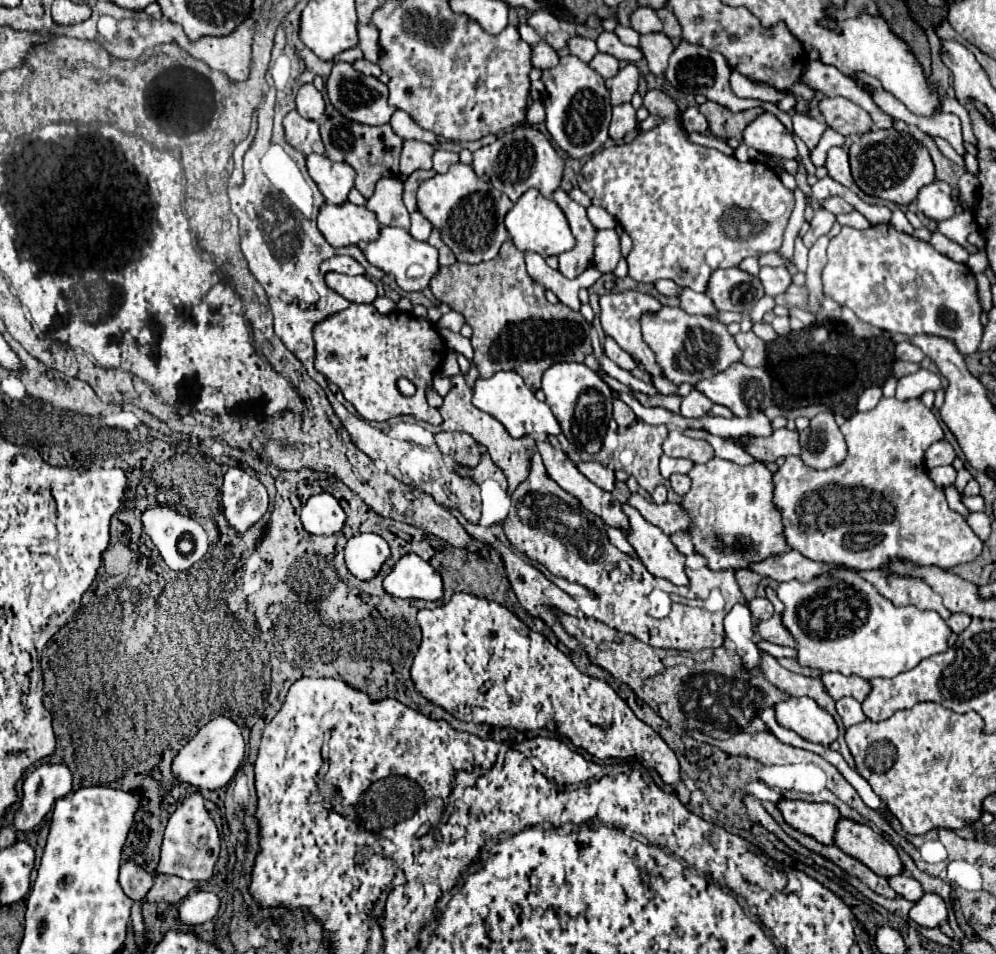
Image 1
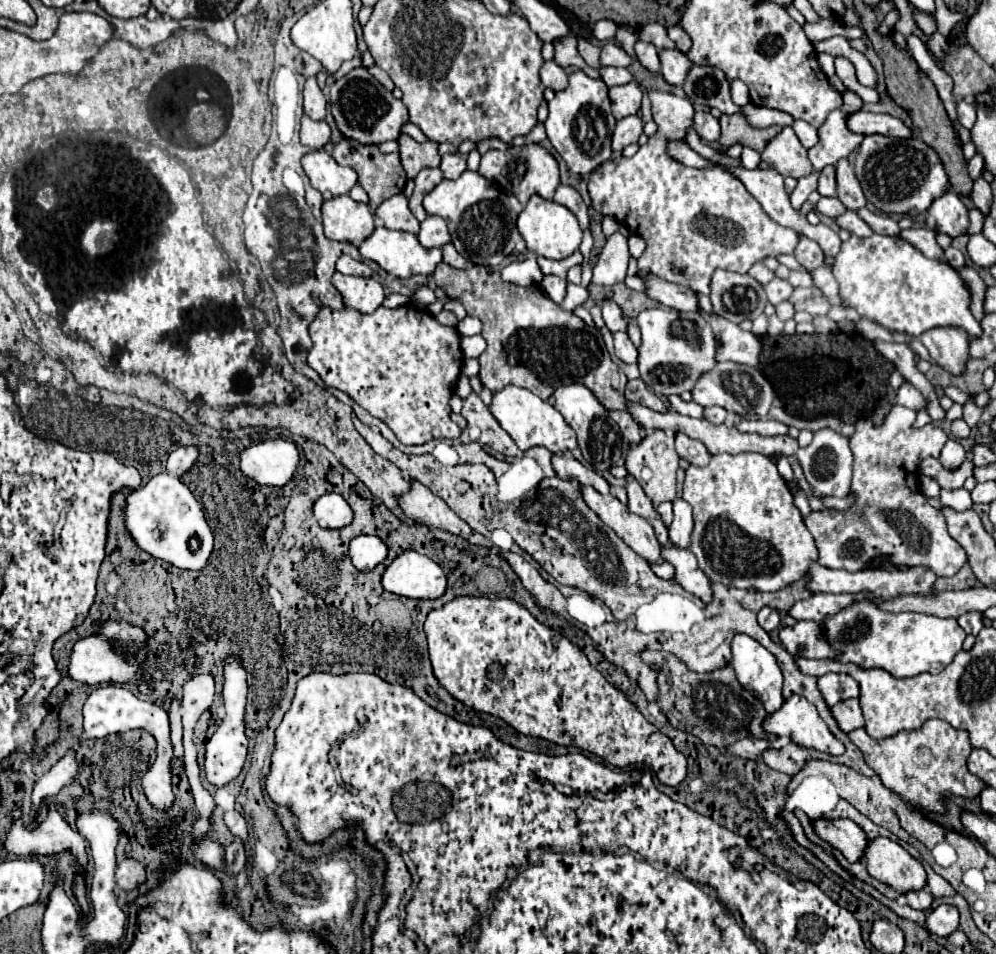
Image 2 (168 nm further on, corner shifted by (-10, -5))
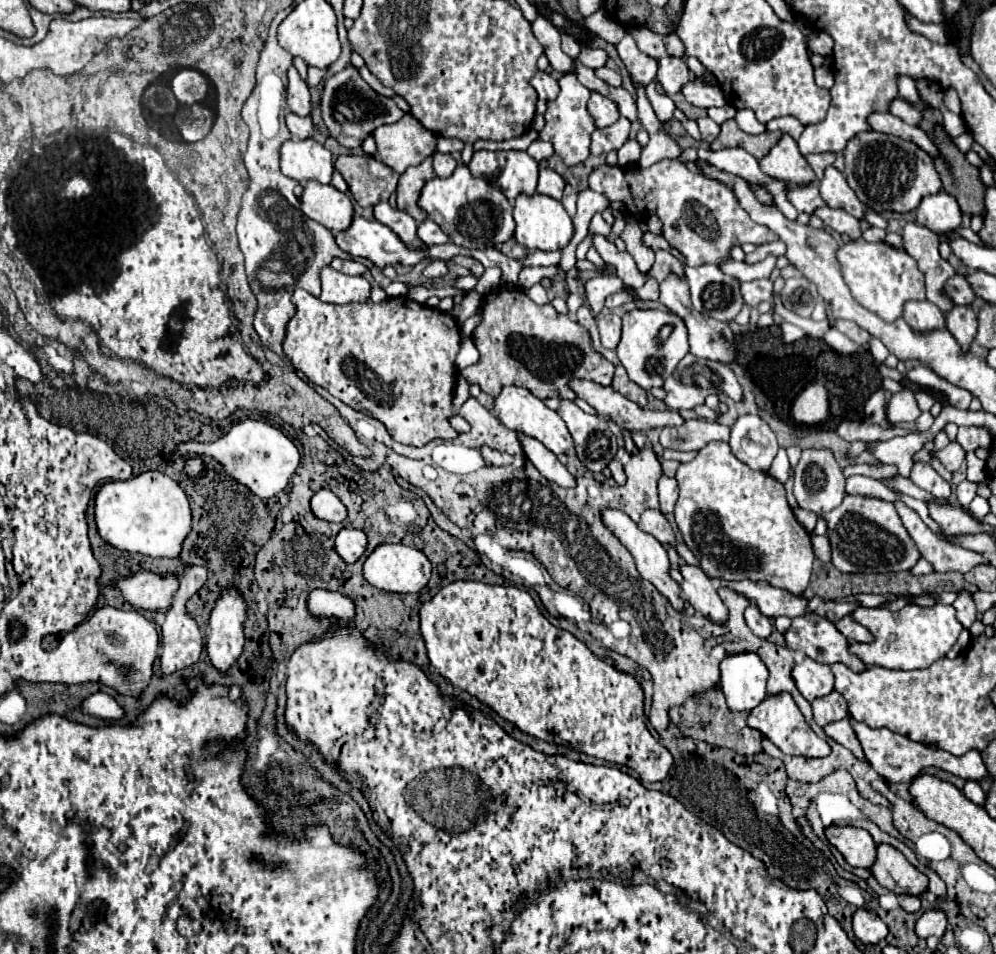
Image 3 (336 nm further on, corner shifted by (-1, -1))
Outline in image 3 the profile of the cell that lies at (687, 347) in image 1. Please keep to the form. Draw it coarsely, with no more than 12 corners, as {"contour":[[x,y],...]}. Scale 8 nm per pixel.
{"contour":[[675,313],[623,315],[617,357],[649,391],[689,353]]}

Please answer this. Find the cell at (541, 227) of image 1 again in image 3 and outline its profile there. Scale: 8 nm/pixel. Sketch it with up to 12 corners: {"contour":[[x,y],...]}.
{"contour":[[519,195],[515,239],[557,251],[573,237],[567,211],[553,197]]}

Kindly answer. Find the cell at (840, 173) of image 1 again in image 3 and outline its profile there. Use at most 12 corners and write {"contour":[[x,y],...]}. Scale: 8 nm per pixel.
{"contour":[[829,165],[819,185],[829,207],[861,219],[863,205],[843,173]]}

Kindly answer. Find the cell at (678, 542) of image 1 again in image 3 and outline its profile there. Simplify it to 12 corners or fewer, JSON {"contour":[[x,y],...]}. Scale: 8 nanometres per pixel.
{"contour":[[669,477],[659,481],[661,513],[669,515],[677,503],[677,481]]}

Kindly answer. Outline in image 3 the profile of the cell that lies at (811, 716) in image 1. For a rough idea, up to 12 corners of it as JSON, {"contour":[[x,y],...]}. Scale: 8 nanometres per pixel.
{"contour":[[789,693],[761,701],[747,725],[787,755],[827,757]]}

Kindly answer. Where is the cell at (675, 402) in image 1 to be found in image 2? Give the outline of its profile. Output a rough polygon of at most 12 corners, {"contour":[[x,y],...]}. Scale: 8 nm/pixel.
{"contour":[[640,379],[628,381],[626,399],[658,411],[666,405]]}

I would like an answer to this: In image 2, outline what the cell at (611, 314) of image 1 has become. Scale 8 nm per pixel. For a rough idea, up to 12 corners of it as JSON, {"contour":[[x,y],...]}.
{"contour":[[612,299],[602,301],[602,317],[614,333],[628,327],[628,317]]}

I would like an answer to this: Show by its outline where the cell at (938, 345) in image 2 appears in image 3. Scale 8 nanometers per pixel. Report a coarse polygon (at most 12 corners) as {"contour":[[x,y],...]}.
{"contour":[[909,301],[903,319],[917,333],[945,329],[931,301]]}

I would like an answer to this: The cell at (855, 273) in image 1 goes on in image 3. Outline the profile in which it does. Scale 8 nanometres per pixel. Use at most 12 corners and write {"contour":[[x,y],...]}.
{"contour":[[863,239],[837,249],[853,297],[885,321],[923,301],[903,249]]}

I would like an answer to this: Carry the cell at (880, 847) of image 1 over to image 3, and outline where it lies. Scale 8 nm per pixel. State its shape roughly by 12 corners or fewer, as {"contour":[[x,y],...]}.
{"contour":[[877,845],[873,877],[901,895],[921,895],[927,877],[901,851]]}

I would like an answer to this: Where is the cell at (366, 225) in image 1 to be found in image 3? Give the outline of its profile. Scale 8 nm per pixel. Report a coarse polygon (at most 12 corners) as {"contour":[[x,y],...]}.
{"contour":[[307,181],[301,209],[335,233],[353,221],[351,199],[333,185]]}

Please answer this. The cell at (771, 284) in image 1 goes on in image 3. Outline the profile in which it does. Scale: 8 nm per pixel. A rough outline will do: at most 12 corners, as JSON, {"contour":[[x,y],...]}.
{"contour":[[757,279],[741,283],[747,305],[771,301],[773,281]]}

